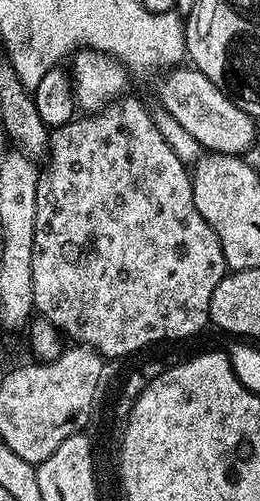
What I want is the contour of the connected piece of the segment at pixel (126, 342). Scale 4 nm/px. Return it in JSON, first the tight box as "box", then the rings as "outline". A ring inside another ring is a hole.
{"box":[32,96,228,360],"outline":[[[123,96],[109,102],[102,110],[75,117],[73,122],[63,126],[53,127],[50,130],[50,152],[45,163],[46,170],[44,166],[39,173],[36,188],[36,224],[32,252],[32,292],[35,311],[62,331],[67,339],[74,338],[70,340],[97,350],[106,360],[122,357],[125,359],[127,356],[137,355],[134,354],[137,350],[142,350],[153,342],[162,342],[165,338],[190,338],[198,333],[201,335],[210,322],[212,292],[216,292],[216,284],[220,284],[220,280],[228,273],[220,240],[216,232],[212,232],[208,220],[200,216],[200,208],[196,208],[194,183],[187,163],[182,162],[180,156],[172,152],[168,140],[160,136],[160,128],[156,128],[153,113],[149,109],[146,111],[144,103],[130,97]]]}

